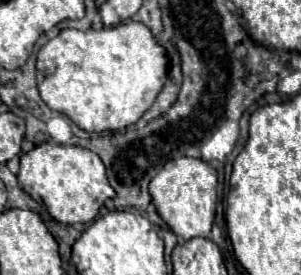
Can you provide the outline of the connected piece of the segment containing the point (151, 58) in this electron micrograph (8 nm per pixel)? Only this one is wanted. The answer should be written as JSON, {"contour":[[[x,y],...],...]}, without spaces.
{"contour":[[[122,22],[122,24],[114,26],[114,28],[102,28],[102,30],[92,30],[92,28],[90,28],[90,30],[86,30],[86,32],[82,32],[82,30],[62,30],[56,38],[48,40],[48,42],[40,48],[38,60],[36,60],[36,82],[38,82],[38,90],[40,90],[42,100],[44,100],[52,110],[66,114],[78,128],[82,128],[82,130],[86,130],[86,132],[122,130],[122,128],[126,128],[126,126],[130,126],[130,124],[136,124],[136,122],[140,120],[140,116],[152,106],[152,102],[156,100],[156,96],[158,96],[158,92],[162,90],[162,86],[164,86],[166,80],[168,80],[168,58],[166,58],[166,52],[164,52],[162,46],[158,46],[156,38],[152,36],[152,32],[150,32],[142,22]]]}

